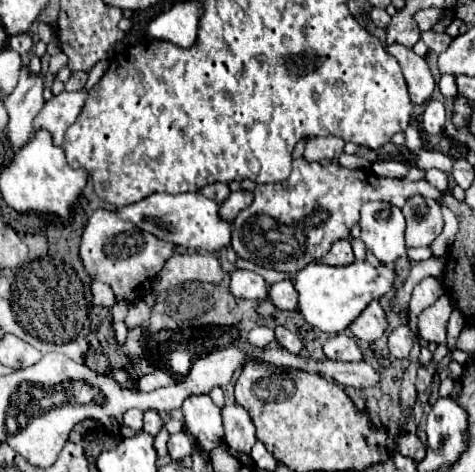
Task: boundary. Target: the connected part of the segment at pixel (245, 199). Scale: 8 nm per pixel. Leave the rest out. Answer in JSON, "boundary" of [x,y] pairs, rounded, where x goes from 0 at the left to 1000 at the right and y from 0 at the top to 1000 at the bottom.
{"boundary":[[[524,403],[486,407],[486,415],[465,432],[465,462],[491,466],[512,441],[528,436],[528,428],[533,428],[533,407],[524,407]]]}

